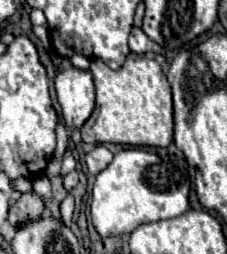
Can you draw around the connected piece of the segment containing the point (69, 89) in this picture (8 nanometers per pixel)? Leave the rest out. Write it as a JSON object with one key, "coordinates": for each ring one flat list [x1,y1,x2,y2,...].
{"coordinates":[[56,57,54,63,62,67,62,73,56,75,56,95,62,107,64,123,70,131,82,129,94,111,92,75,88,71,70,67,68,59,62,57]]}

